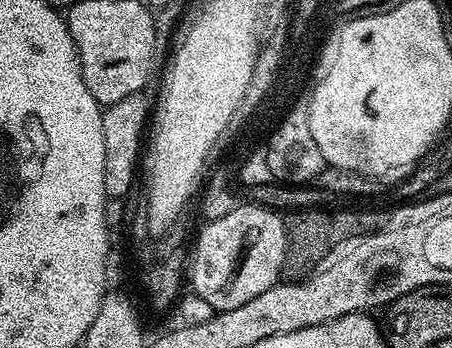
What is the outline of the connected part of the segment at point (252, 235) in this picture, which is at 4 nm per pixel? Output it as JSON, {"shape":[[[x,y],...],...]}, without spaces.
{"shape":[[[235,206],[232,213],[219,219],[211,219],[206,228],[198,235],[194,243],[194,264],[188,267],[188,283],[191,283],[193,294],[204,297],[215,312],[237,309],[244,301],[252,301],[252,297],[260,297],[268,289],[279,282],[281,271],[286,261],[286,225],[283,216],[269,211],[266,207]]]}

